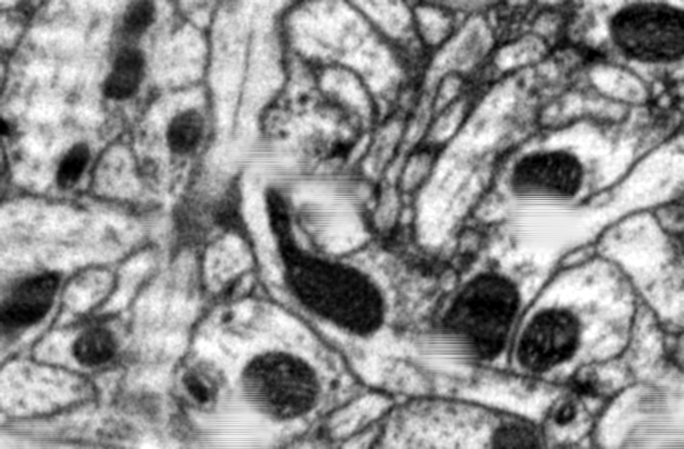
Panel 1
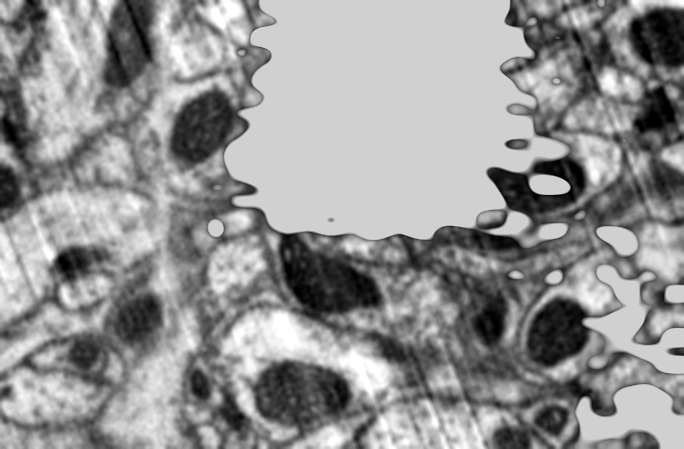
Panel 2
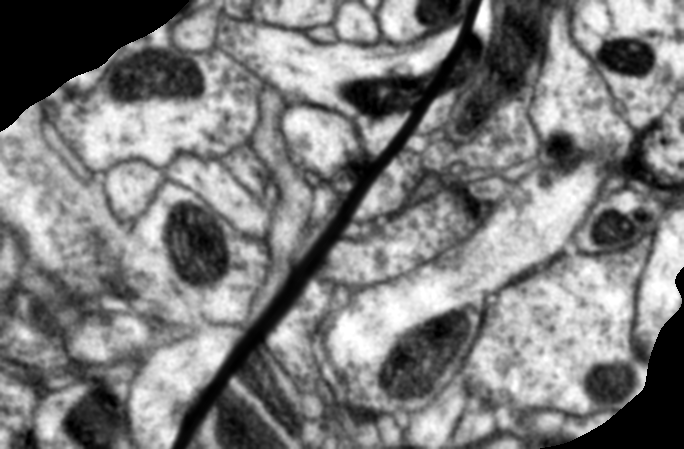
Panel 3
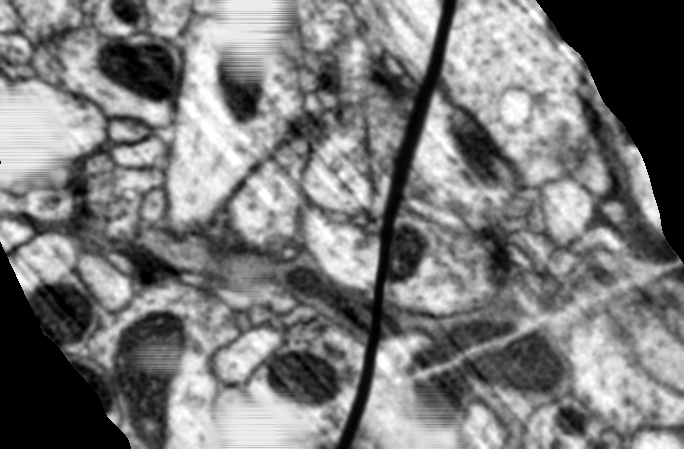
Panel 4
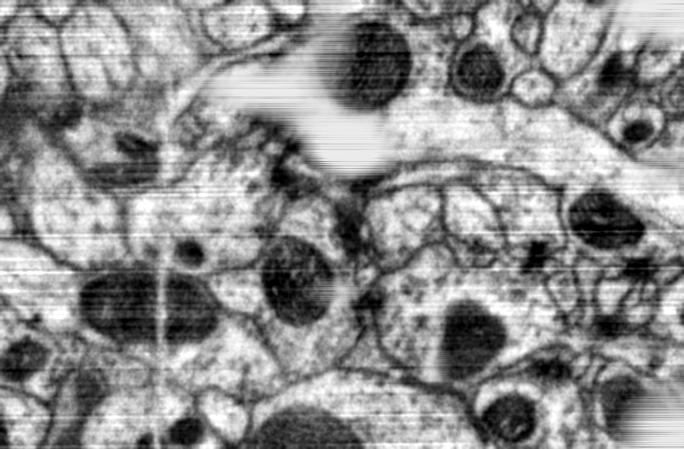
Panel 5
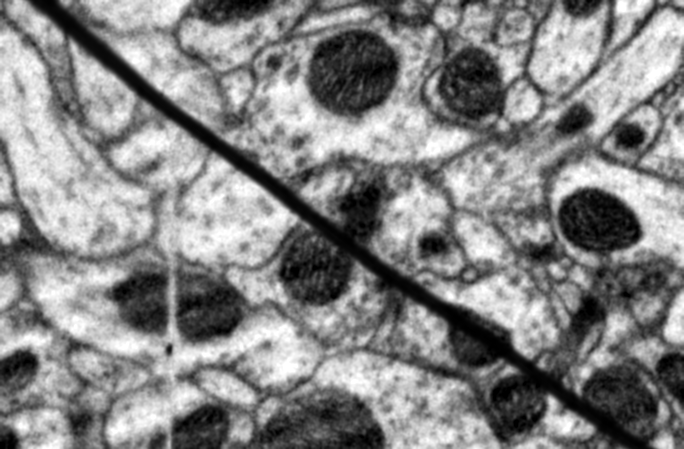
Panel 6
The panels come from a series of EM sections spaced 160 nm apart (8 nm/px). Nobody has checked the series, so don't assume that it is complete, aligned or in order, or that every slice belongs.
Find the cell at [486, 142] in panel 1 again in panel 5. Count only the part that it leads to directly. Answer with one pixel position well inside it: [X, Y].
[608, 81]

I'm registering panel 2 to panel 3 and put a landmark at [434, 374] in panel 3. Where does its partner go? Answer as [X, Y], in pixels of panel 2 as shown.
[317, 415]

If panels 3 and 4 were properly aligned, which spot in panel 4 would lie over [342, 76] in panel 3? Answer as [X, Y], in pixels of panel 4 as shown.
[202, 190]

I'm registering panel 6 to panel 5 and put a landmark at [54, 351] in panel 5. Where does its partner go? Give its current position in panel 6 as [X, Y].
[62, 355]

